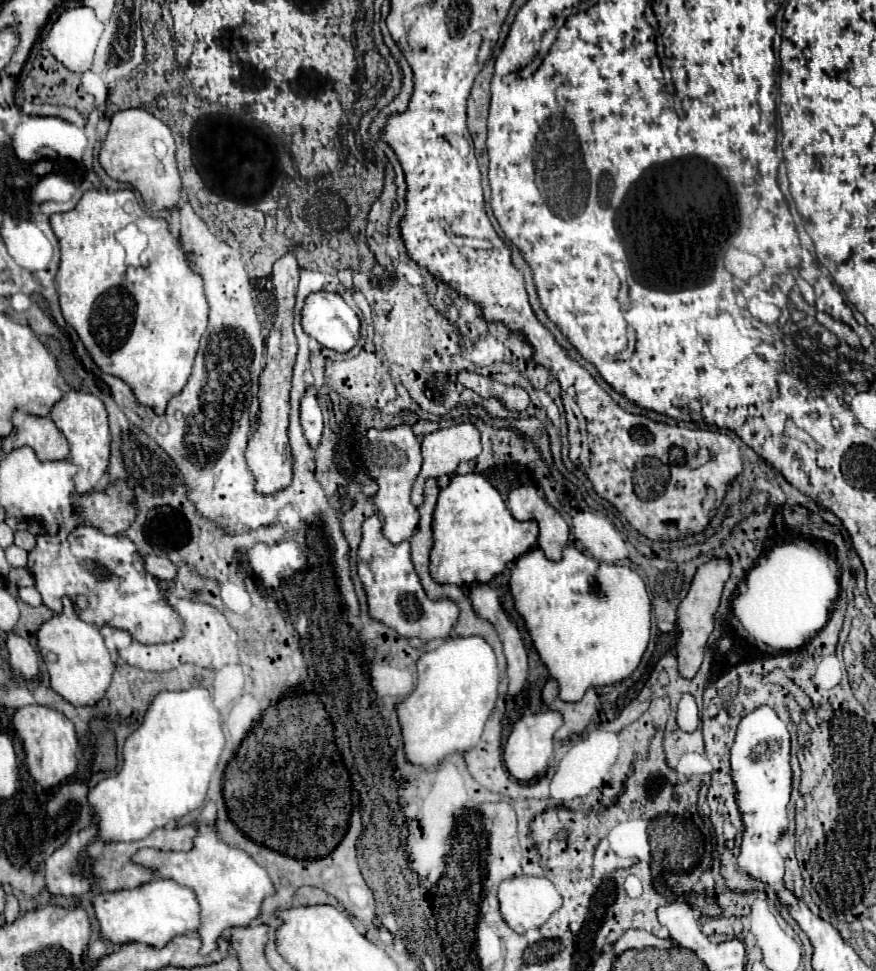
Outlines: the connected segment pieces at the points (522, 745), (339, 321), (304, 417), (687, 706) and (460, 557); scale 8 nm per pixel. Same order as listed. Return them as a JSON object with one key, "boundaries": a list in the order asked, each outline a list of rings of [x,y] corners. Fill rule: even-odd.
{"boundaries":[[[[544,710],[538,714],[524,714],[512,728],[508,742],[504,744],[504,764],[518,782],[530,782],[540,778],[548,770],[550,756],[554,752],[554,732],[562,726],[562,714],[556,710]]],[[[314,292],[306,298],[304,310],[302,310],[302,328],[308,336],[316,338],[322,346],[334,350],[334,352],[350,352],[360,338],[360,318],[356,316],[356,312],[344,302],[344,298],[340,294],[334,292]]],[[[308,392],[302,398],[300,420],[302,420],[302,428],[304,428],[306,438],[310,440],[310,444],[316,444],[316,440],[320,440],[320,436],[322,436],[324,420],[322,420],[322,410],[320,410],[320,404],[318,404],[318,398],[314,392]]],[[[684,694],[680,704],[678,704],[678,726],[684,732],[694,732],[698,728],[700,716],[698,716],[698,706],[692,694]]],[[[478,472],[470,474],[454,474],[450,478],[450,484],[440,490],[440,498],[434,510],[434,548],[432,548],[432,558],[430,558],[430,570],[436,582],[448,582],[448,584],[458,584],[464,586],[476,578],[476,582],[488,582],[496,574],[500,574],[508,562],[516,560],[524,552],[536,546],[538,538],[538,524],[536,520],[516,520],[510,510],[506,508],[506,502],[502,500],[500,492],[490,484],[490,480]]]]}

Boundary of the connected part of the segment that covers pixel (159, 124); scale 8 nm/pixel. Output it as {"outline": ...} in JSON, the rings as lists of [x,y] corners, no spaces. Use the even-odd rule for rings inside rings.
{"outline":[[[130,108],[116,112],[110,122],[110,130],[100,150],[100,164],[108,172],[110,178],[132,184],[144,198],[144,204],[150,210],[174,208],[178,198],[184,200],[184,182],[182,172],[178,168],[178,142],[174,138],[172,128],[168,128],[160,118],[150,114],[144,108]]]}

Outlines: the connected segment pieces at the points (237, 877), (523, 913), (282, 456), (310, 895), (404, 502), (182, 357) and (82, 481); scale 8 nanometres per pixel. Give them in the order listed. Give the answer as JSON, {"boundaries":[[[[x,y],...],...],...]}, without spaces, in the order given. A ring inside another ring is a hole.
{"boundaries":[[[[214,820],[198,822],[198,836],[194,838],[194,848],[188,852],[162,852],[162,850],[140,850],[136,854],[136,862],[144,862],[144,866],[152,866],[160,876],[172,878],[182,886],[192,886],[196,896],[200,898],[200,938],[202,950],[200,954],[208,954],[218,946],[218,938],[234,926],[250,926],[262,910],[264,898],[276,892],[274,882],[270,880],[268,870],[258,864],[248,852],[240,848],[232,848],[218,840]]],[[[518,876],[504,880],[498,888],[498,900],[504,920],[518,934],[524,934],[530,928],[540,928],[550,918],[550,914],[562,906],[562,896],[556,886],[548,878],[538,876]]],[[[292,254],[282,256],[274,262],[272,270],[272,282],[278,302],[276,322],[270,330],[268,344],[266,344],[266,368],[260,376],[260,426],[252,434],[248,448],[246,448],[246,462],[256,478],[256,490],[262,494],[274,494],[280,488],[286,488],[292,480],[292,450],[288,440],[288,424],[290,424],[290,388],[292,388],[292,368],[296,360],[296,336],[292,330],[294,322],[294,302],[298,292],[298,280],[300,280],[300,268]]],[[[306,886],[306,888],[300,888],[294,896],[296,904],[300,906],[316,906],[316,904],[328,904],[328,906],[334,906],[338,910],[342,910],[342,906],[338,904],[338,900],[330,894],[326,894],[324,890],[320,888],[312,888],[312,886]]],[[[398,424],[394,428],[384,430],[368,430],[366,438],[362,442],[362,458],[368,466],[368,472],[378,482],[378,494],[374,498],[374,506],[378,514],[384,518],[384,536],[392,544],[400,544],[402,540],[408,540],[418,522],[420,514],[418,508],[412,504],[410,494],[412,486],[416,482],[416,476],[420,474],[422,466],[422,452],[420,452],[420,438],[414,434],[410,424]]],[[[88,190],[74,210],[54,214],[50,224],[62,252],[56,284],[66,322],[78,332],[102,372],[128,382],[140,404],[162,414],[168,400],[186,386],[200,336],[208,326],[208,302],[202,276],[194,272],[190,252],[182,248],[180,238],[170,232],[164,218],[152,218],[140,208],[132,190]],[[128,224],[136,224],[148,236],[148,248],[140,254],[138,268],[124,262],[124,248],[114,238],[114,234]]],[[[60,382],[60,388],[66,394],[54,404],[54,408],[50,412],[50,418],[60,428],[60,432],[66,436],[66,440],[70,442],[70,458],[76,466],[80,466],[76,476],[74,476],[76,490],[80,494],[84,494],[84,492],[90,492],[92,488],[96,488],[96,484],[100,482],[100,478],[104,476],[104,472],[108,468],[110,430],[108,430],[106,408],[104,408],[102,400],[94,394],[78,392],[78,390],[70,388],[66,382]]]]}

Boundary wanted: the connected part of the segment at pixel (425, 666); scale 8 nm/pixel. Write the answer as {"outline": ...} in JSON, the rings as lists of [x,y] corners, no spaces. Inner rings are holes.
{"outline":[[[450,636],[418,660],[416,690],[398,706],[406,758],[434,770],[452,752],[466,752],[482,736],[482,728],[498,698],[498,666],[492,646],[482,636]]]}

